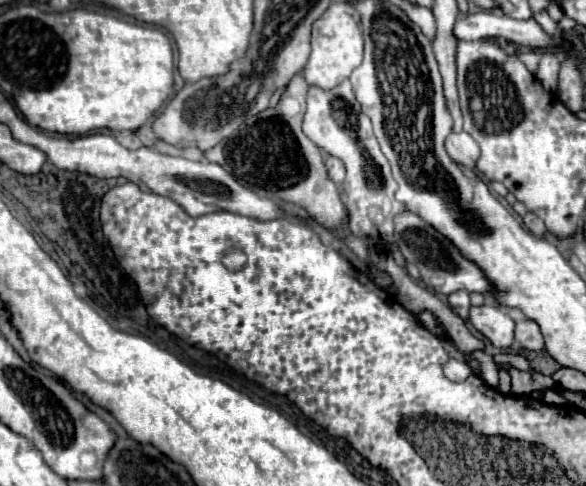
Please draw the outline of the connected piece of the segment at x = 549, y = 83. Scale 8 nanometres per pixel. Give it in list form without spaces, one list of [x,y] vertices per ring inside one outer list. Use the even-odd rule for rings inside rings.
[[[550,52],[542,54],[540,64],[538,64],[536,78],[542,82],[542,86],[548,92],[556,92],[556,88],[558,88],[558,70],[560,70],[558,58],[554,54],[550,54]]]

